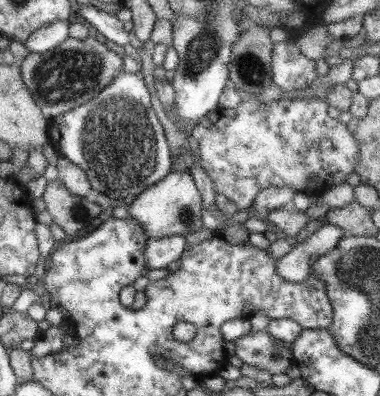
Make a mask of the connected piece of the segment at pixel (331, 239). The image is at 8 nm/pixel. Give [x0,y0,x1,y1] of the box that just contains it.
[276,225,344,283]

